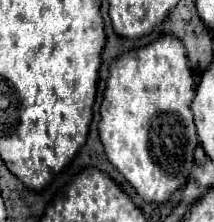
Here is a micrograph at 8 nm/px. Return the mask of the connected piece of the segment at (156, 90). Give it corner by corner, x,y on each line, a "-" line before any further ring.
162,36
156,42
122,54
110,68
100,106
100,140
112,166
146,200
164,204
186,184
198,146
190,104
194,78
182,42

